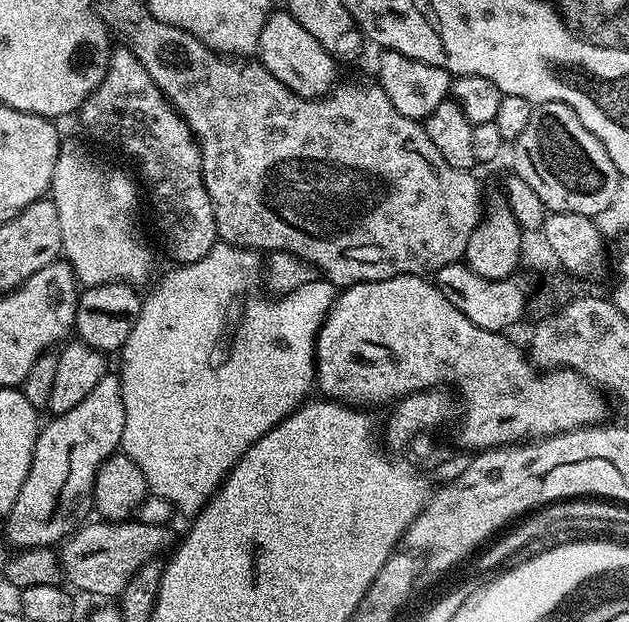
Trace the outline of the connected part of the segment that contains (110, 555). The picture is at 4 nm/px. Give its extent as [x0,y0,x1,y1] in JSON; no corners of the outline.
[58,518,174,598]

